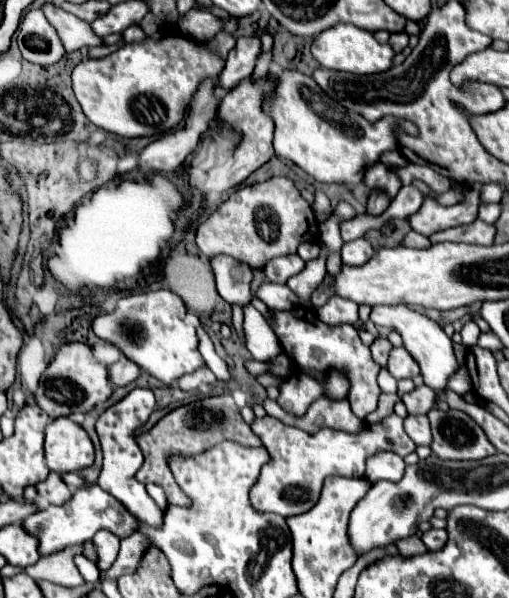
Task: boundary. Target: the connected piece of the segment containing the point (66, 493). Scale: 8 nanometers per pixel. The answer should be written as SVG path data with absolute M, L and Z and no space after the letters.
M50 473L46 481L38 483L36 491L38 491L38 499L44 499L44 503L50 503L50 505L62 505L72 497L72 491L56 473Z

